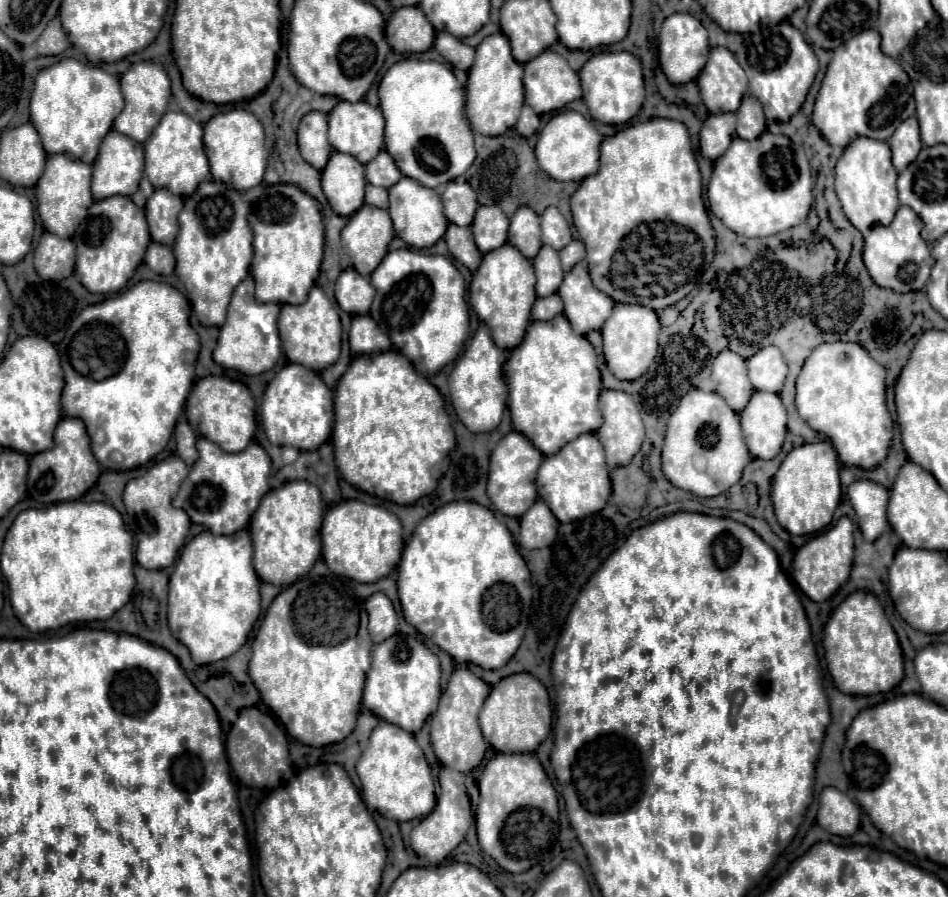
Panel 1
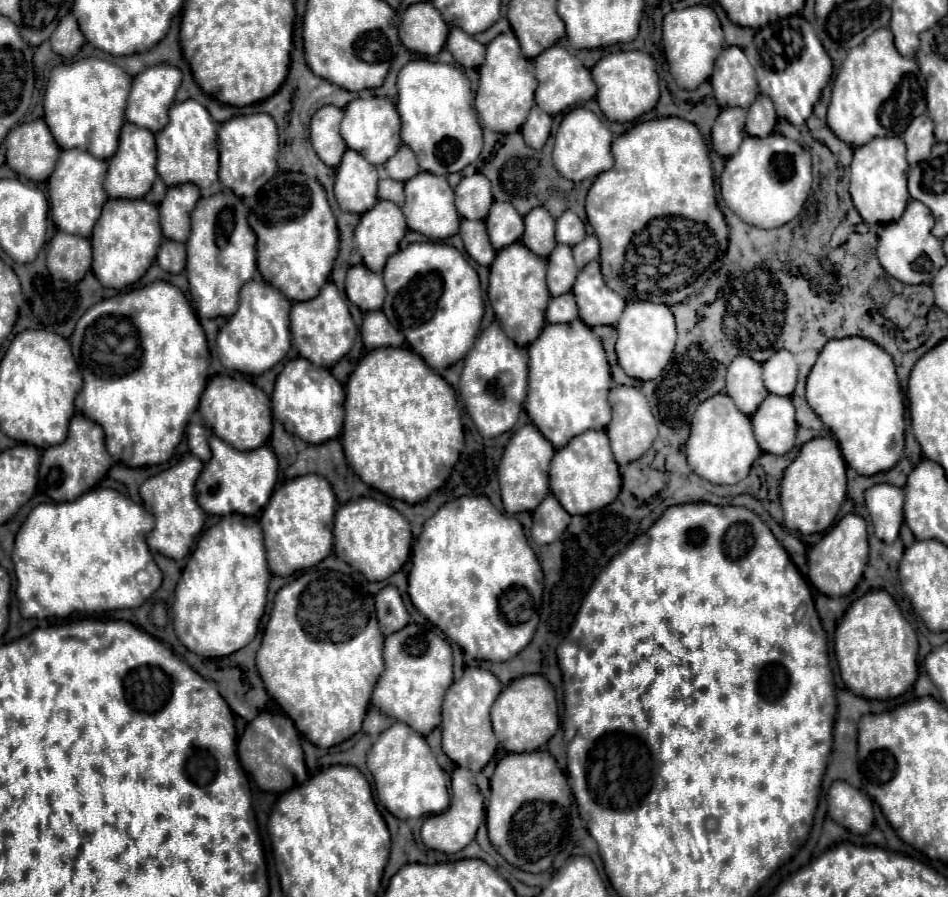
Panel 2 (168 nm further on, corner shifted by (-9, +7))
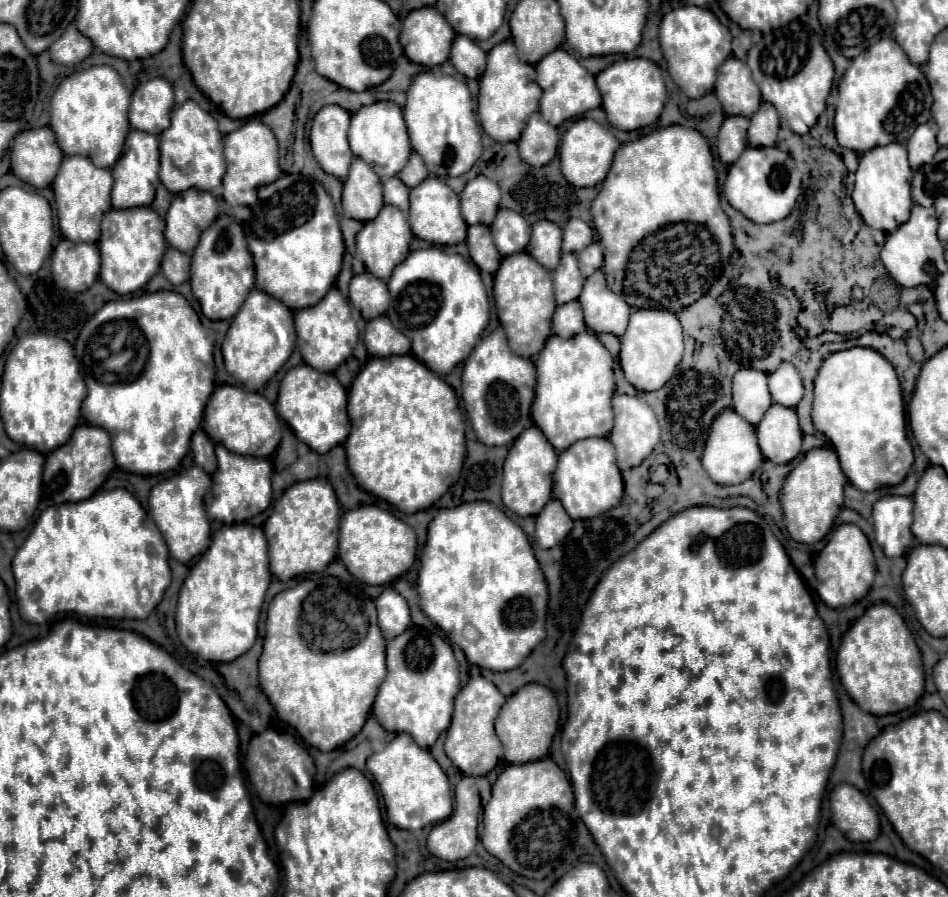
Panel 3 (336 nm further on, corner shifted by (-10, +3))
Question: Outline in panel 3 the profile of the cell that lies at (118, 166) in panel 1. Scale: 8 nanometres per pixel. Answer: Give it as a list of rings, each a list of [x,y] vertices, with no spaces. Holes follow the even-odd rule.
[[[132,129],[128,133],[128,139],[124,143],[122,157],[112,167],[114,187],[112,187],[112,207],[114,209],[128,209],[128,207],[140,207],[140,205],[152,205],[156,187],[160,183],[158,179],[158,167],[160,167],[160,151],[158,151],[158,137]]]

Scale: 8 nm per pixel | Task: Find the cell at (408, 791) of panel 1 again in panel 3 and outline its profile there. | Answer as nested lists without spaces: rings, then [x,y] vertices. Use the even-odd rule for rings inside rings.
[[[398,733],[382,751],[374,753],[368,759],[368,771],[374,775],[374,779],[380,787],[380,793],[386,803],[386,815],[388,815],[390,825],[400,827],[400,829],[422,829],[430,823],[440,823],[440,821],[448,819],[448,815],[452,813],[450,783],[448,783],[446,773],[440,769],[440,765],[430,755],[430,751],[418,747],[408,733]]]

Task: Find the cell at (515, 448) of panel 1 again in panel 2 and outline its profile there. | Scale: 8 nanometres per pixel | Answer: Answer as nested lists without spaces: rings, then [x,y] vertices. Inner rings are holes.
[[[533,423],[523,425],[519,431],[513,433],[509,439],[501,463],[499,463],[499,487],[501,487],[501,499],[507,513],[519,513],[519,511],[535,511],[535,507],[549,495],[549,463],[553,459],[553,445],[543,439],[539,429]]]

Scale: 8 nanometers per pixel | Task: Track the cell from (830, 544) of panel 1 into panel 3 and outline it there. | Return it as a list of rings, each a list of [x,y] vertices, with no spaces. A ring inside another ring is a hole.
[[[842,523],[834,529],[828,545],[820,551],[820,555],[814,561],[814,571],[818,579],[818,595],[828,607],[842,607],[842,605],[852,605],[858,599],[862,599],[872,581],[874,581],[874,555],[870,549],[870,543],[862,529],[854,523]]]

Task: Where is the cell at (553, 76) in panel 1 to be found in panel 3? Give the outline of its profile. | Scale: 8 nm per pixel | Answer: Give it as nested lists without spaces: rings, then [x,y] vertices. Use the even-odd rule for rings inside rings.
[[[556,49],[548,53],[538,65],[536,65],[536,83],[542,87],[542,99],[540,99],[540,113],[544,119],[552,125],[560,125],[564,119],[578,117],[586,113],[588,109],[600,107],[600,91],[596,87],[594,75],[588,73],[576,57],[566,53],[564,49]]]

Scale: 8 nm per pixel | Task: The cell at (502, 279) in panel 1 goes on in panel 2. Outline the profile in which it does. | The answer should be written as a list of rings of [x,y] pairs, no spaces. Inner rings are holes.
[[[513,243],[511,247],[501,249],[495,257],[495,263],[491,265],[489,289],[487,289],[491,307],[507,337],[515,341],[519,347],[531,345],[545,325],[545,309],[551,299],[545,281],[545,269],[547,261],[527,251],[523,243]]]

